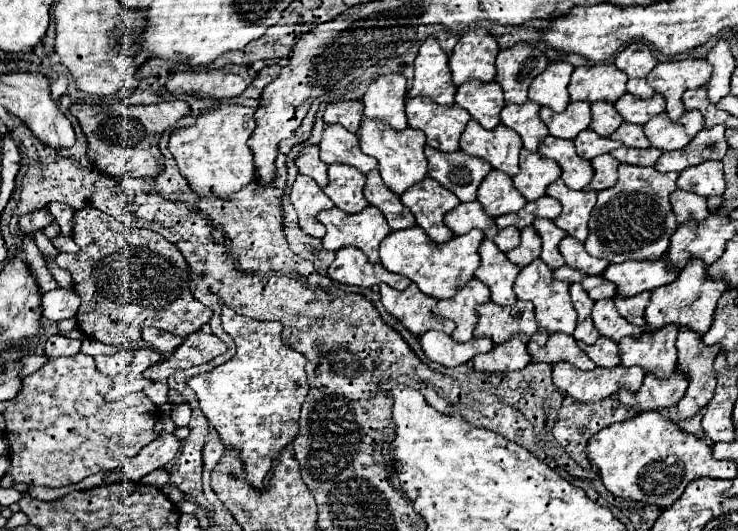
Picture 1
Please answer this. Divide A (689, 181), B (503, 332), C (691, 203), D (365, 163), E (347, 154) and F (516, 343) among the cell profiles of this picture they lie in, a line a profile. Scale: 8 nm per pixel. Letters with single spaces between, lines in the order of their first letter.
A
B
C
D E
F

